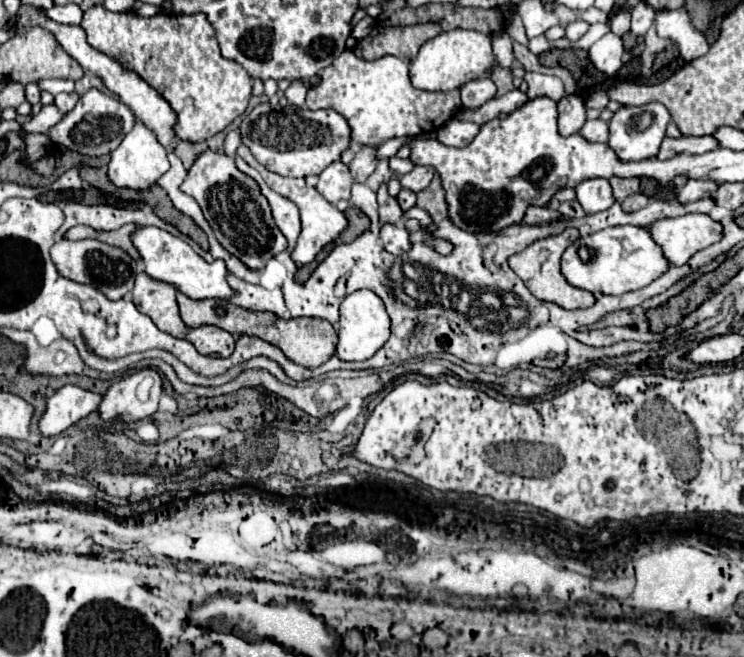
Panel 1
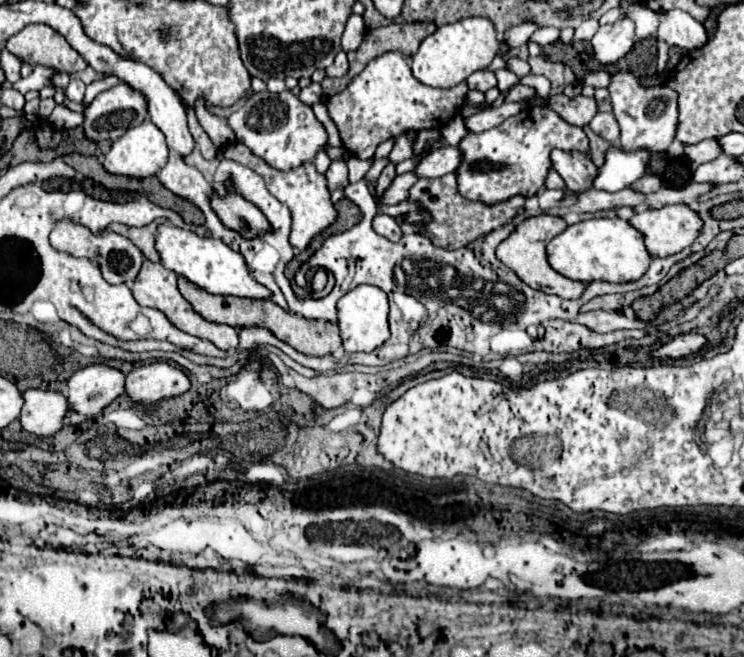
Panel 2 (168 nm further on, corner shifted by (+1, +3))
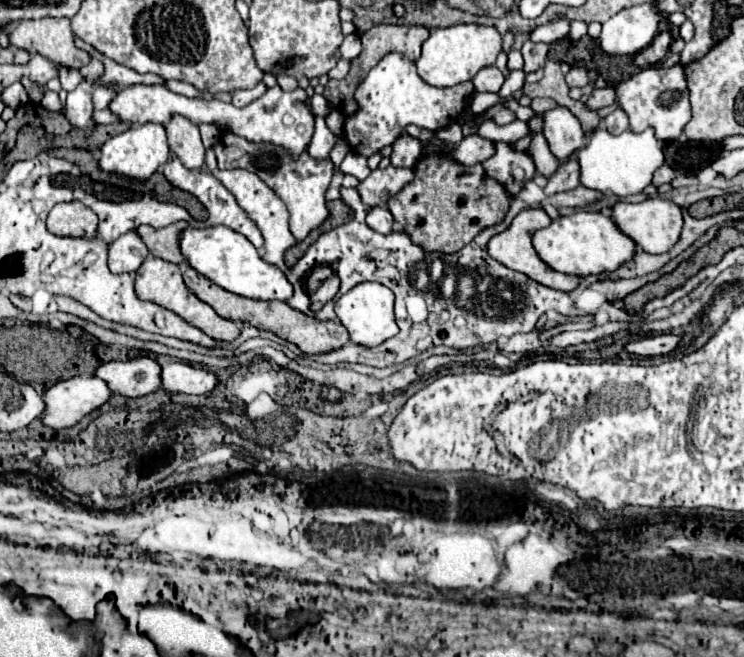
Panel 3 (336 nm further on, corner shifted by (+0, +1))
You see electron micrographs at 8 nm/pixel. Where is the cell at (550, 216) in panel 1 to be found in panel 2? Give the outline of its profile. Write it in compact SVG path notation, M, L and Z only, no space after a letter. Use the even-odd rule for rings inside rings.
M445 174L441 178L419 178L417 184L409 192L409 200L417 202L421 206L421 210L431 214L431 222L421 224L419 230L421 230L421 234L427 234L433 244L443 246L443 248L461 248L477 238L487 236L489 232L507 224L517 214L517 210L521 210L525 204L523 196L513 196L513 200L493 204L493 208L489 208L489 204L477 204L471 200L465 200L457 192L455 174Z

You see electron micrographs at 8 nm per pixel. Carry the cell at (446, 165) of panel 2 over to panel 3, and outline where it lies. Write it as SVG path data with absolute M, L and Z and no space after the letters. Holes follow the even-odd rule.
M476 134L472 136L466 136L462 138L462 142L446 152L446 156L452 160L452 162L458 162L462 166L474 166L474 164L480 164L484 162L486 158L490 158L494 154L494 144L490 140L482 140L478 138Z

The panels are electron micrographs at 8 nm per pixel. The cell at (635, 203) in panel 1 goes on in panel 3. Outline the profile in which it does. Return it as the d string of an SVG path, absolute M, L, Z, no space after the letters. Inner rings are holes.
M662 166L654 172L654 178L652 178L652 184L654 186L662 186L662 184L670 184L670 180L674 178L674 170L670 166Z

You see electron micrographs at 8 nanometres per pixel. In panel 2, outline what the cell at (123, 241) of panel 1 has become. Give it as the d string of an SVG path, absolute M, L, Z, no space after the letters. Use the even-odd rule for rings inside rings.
M159 218L143 228L129 228L127 232L127 238L133 240L133 244L145 254L147 260L151 262L159 262L159 256L157 256L157 248L155 248L155 236L157 236L157 228L159 224L163 224L165 220Z

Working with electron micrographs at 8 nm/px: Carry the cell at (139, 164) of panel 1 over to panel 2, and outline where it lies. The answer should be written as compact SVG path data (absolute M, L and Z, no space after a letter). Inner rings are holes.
M145 120L111 144L103 168L109 174L147 178L157 174L165 166L165 160L165 136L151 120Z

